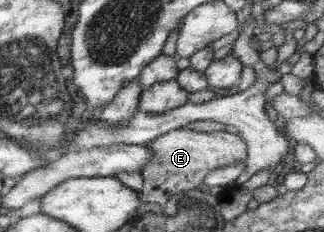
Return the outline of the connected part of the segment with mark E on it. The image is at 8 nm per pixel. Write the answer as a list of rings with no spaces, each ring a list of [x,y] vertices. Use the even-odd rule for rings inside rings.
[[[180,127],[160,134],[142,146],[151,150],[151,158],[138,172],[142,175],[142,190],[138,196],[142,203],[163,205],[172,195],[190,190],[206,193],[204,176],[208,171],[247,160],[247,147],[240,136],[225,131],[208,133]]]

